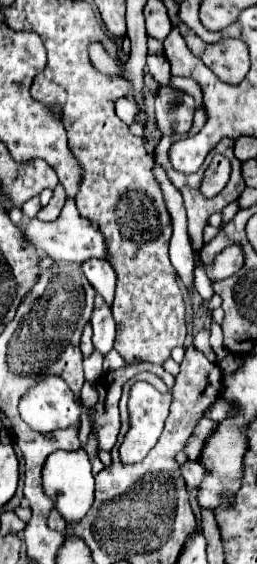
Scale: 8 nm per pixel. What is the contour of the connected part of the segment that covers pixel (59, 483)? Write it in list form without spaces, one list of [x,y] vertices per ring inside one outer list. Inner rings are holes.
[[[59,450],[59,452],[51,454],[43,468],[43,488],[55,500],[55,508],[61,512],[65,522],[81,520],[87,514],[87,510],[91,508],[93,492],[95,492],[95,482],[93,482],[91,464],[89,464],[87,454],[83,450],[77,450],[77,452]]]

